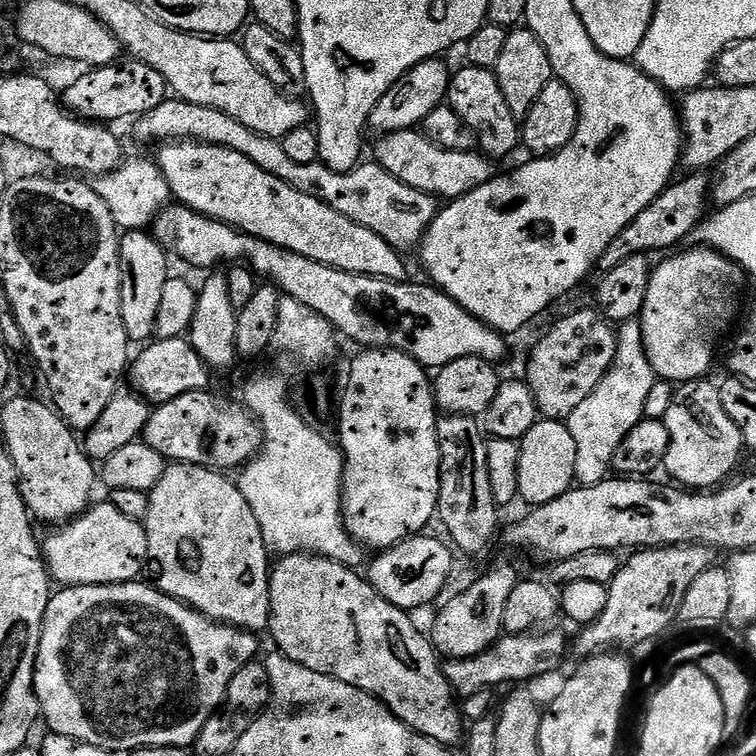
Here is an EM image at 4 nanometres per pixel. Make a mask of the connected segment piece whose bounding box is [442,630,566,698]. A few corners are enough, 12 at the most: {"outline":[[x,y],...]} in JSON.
{"outline":[[546,630],[504,635],[474,658],[448,660],[467,698],[556,671],[566,638]]}

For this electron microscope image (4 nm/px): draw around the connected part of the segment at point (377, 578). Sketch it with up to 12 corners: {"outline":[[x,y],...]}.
{"outline":[[410,536],[377,551],[368,583],[409,614],[435,605],[453,549]]}

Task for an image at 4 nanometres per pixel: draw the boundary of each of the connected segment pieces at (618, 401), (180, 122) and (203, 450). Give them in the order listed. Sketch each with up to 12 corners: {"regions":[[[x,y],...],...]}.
{"regions":[[[639,319],[616,333],[612,369],[566,421],[576,480],[609,479],[657,379]],[[169,98],[135,121],[140,140],[195,140],[419,249],[438,200],[380,164],[335,172],[293,162],[280,140]],[[212,390],[155,405],[142,440],[165,461],[239,469],[264,444]]]}

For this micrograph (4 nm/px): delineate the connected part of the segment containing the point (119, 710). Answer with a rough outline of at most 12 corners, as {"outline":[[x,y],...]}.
{"outline":[[141,582],[49,600],[57,736],[188,748],[257,659]]}

